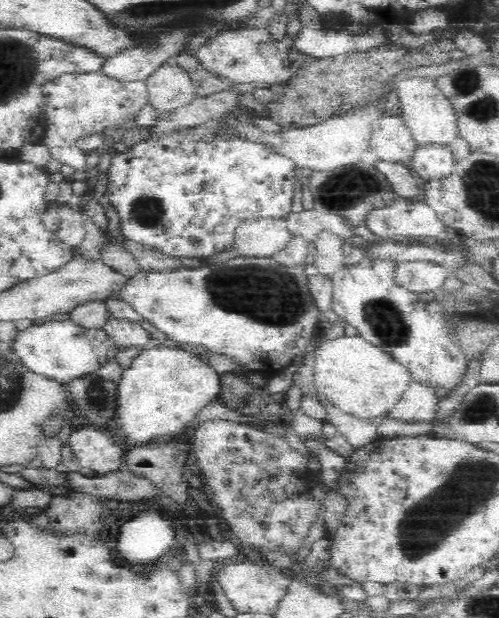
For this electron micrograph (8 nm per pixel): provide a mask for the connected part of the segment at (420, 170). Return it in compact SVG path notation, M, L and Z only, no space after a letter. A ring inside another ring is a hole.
M437 143L418 145L413 157L405 161L423 183L451 175L457 162L449 144Z

